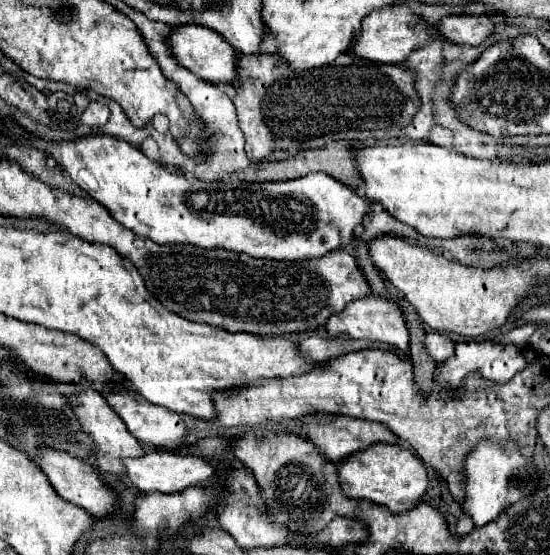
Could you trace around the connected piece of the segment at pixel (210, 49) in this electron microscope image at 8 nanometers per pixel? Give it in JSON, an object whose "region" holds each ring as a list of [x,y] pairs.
{"region":[[[197,24],[173,28],[169,46],[171,46],[173,56],[177,58],[177,62],[181,66],[185,66],[187,70],[191,70],[193,74],[197,74],[199,78],[203,78],[211,84],[217,84],[217,82],[233,84],[239,80],[239,74],[237,74],[239,54],[237,54],[237,50],[233,50],[231,44],[227,44],[227,40],[223,40],[223,36],[219,36],[217,32],[211,32],[209,28],[203,28]]]}

